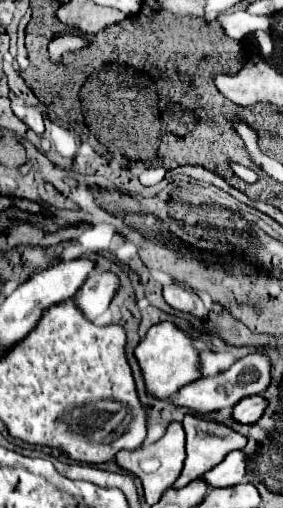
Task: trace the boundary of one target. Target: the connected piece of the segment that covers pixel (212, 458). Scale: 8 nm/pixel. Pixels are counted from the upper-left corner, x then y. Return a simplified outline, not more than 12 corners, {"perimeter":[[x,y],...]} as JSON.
{"perimeter":[[187,415],[187,459],[177,487],[199,479],[247,439]]}

